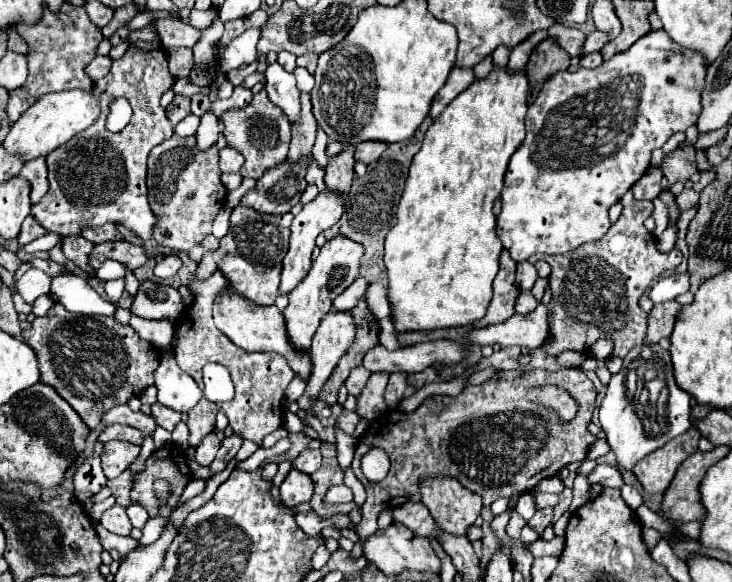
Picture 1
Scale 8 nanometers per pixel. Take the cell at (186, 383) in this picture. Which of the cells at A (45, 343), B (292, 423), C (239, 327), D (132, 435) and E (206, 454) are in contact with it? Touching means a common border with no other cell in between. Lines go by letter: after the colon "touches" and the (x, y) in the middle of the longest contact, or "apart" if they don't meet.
A: touches (157, 367)
B: apart
C: apart
D: apart
E: apart

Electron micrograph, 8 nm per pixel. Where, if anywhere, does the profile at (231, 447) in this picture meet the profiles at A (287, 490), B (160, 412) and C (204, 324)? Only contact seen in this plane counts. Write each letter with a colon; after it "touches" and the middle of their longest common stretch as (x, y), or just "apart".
A: apart
B: apart
C: touches (239, 434)

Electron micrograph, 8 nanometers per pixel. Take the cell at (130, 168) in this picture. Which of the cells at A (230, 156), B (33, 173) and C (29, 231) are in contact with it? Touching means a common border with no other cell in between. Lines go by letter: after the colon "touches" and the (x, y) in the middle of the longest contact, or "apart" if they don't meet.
A: apart
B: touches (47, 182)
C: touches (38, 223)

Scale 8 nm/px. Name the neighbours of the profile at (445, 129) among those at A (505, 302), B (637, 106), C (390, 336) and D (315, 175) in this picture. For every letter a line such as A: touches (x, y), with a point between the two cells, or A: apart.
A: touches (491, 288)
B: touches (515, 151)
C: touches (393, 325)
D: apart

